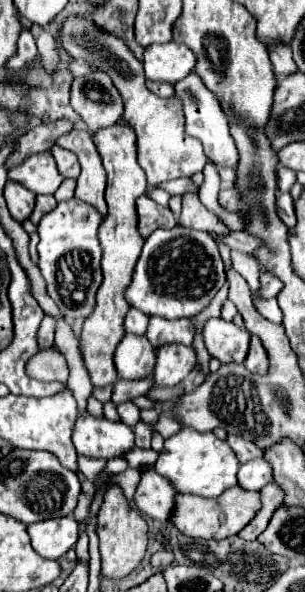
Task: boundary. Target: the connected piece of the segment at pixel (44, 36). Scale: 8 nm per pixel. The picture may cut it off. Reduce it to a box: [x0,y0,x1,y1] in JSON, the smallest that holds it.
[32,25,58,73]

